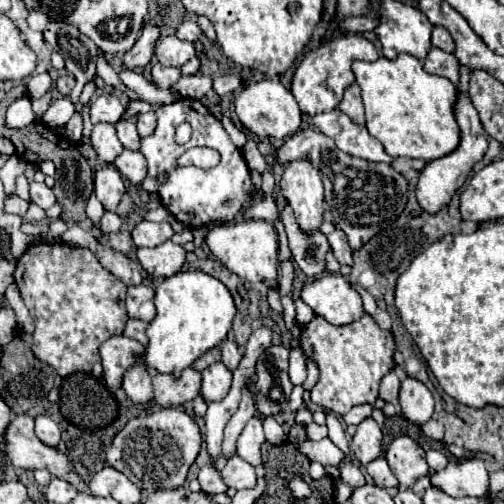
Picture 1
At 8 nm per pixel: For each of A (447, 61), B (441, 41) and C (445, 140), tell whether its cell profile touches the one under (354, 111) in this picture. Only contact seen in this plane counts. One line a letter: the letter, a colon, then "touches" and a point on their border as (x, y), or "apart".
A: apart
B: apart
C: touches (362, 100)

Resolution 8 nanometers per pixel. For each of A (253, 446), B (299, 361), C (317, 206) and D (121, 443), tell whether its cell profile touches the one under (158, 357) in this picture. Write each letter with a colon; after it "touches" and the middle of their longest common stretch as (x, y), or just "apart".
A: apart
B: apart
C: apart
D: apart

